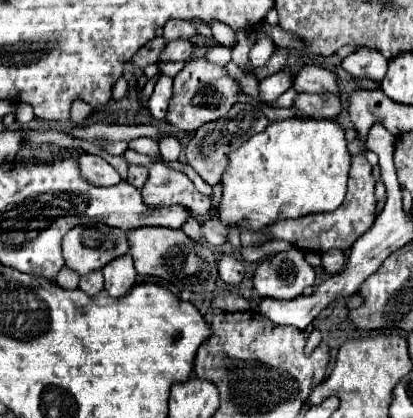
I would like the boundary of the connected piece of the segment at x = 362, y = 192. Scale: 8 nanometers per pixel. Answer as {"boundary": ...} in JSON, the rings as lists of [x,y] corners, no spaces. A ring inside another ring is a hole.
{"boundary":[[[352,155],[350,161],[350,177],[348,177],[348,193],[342,205],[334,213],[310,213],[306,217],[290,219],[290,221],[278,221],[270,225],[270,229],[264,229],[262,233],[240,233],[242,245],[252,247],[258,245],[258,239],[264,235],[272,235],[272,239],[282,239],[292,243],[300,251],[312,251],[312,253],[324,253],[328,249],[342,249],[348,251],[354,241],[364,235],[376,221],[376,205],[378,199],[374,195],[374,177],[372,177],[372,165],[364,159],[364,155]]]}

